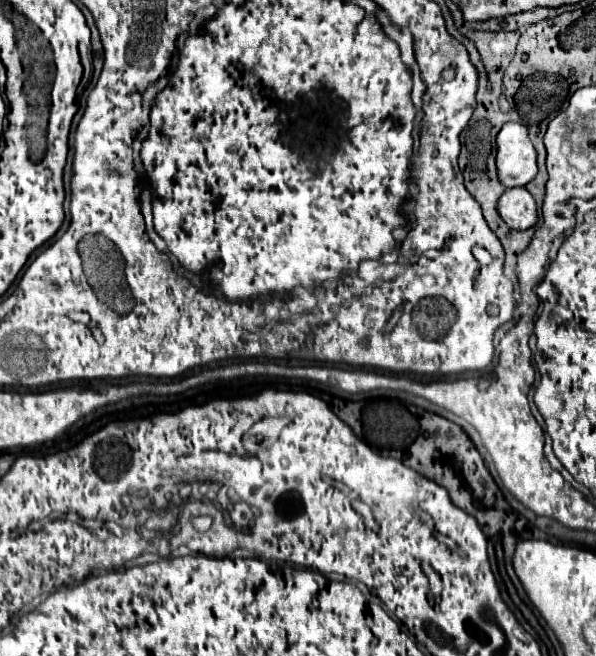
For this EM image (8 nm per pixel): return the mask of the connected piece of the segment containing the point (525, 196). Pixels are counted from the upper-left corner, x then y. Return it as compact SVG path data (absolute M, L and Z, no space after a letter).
M524 187L506 189L498 199L496 211L510 229L530 229L536 223L536 203Z

